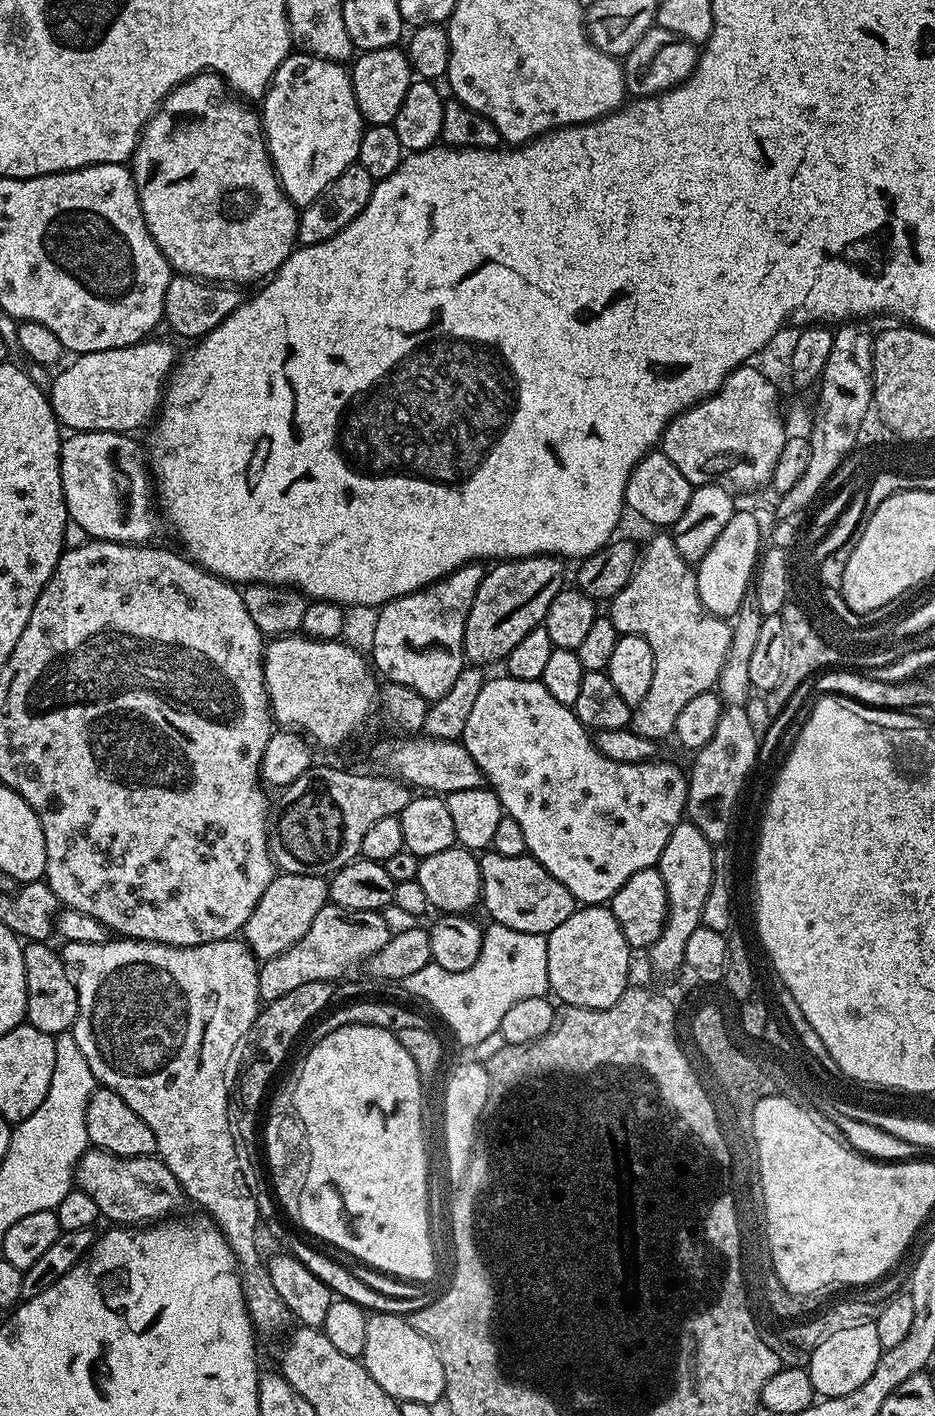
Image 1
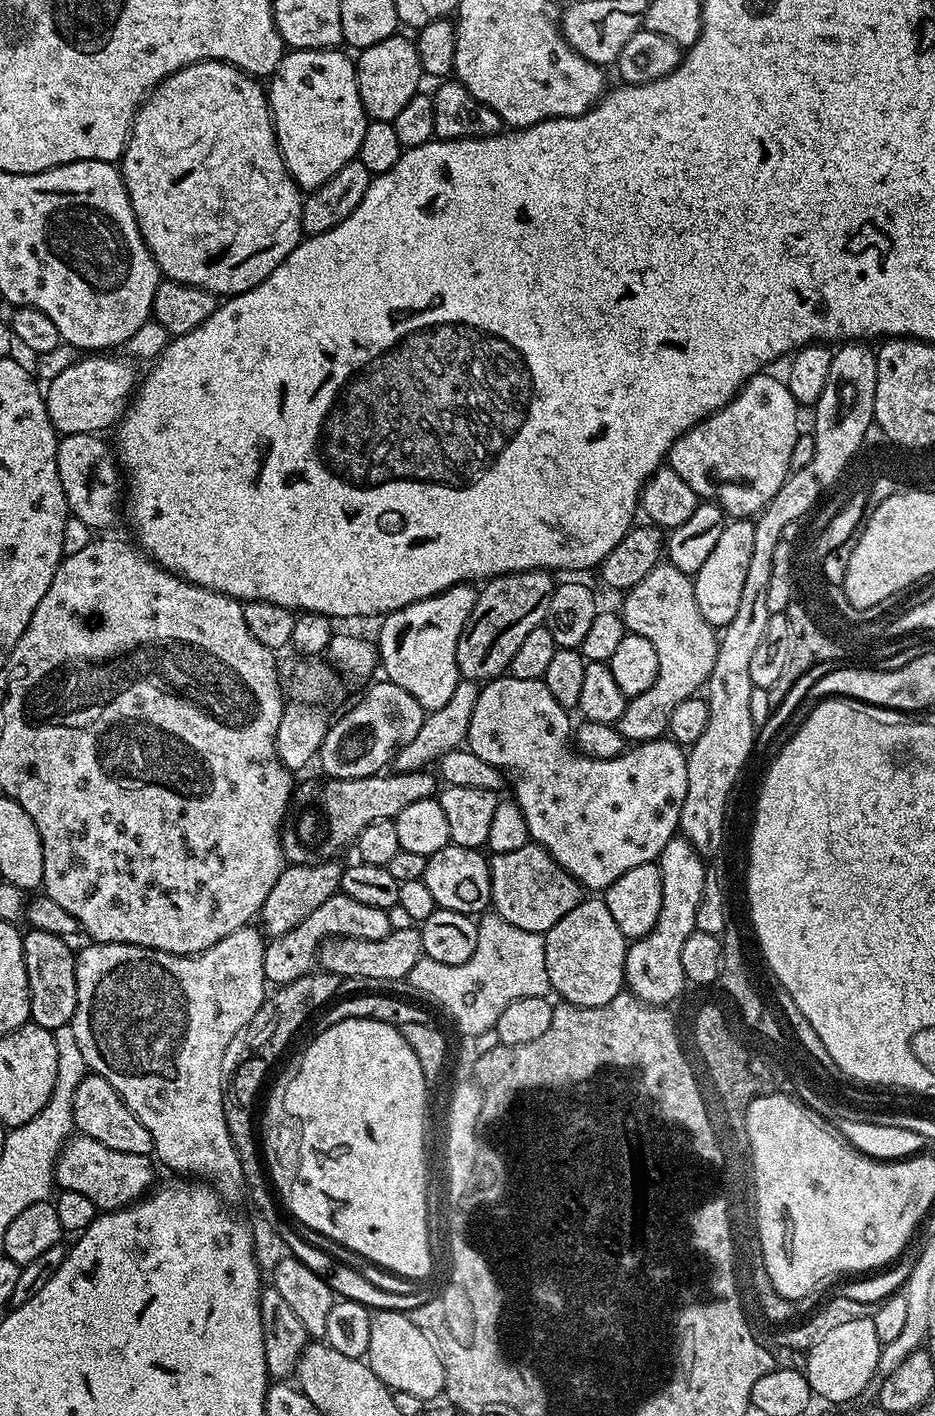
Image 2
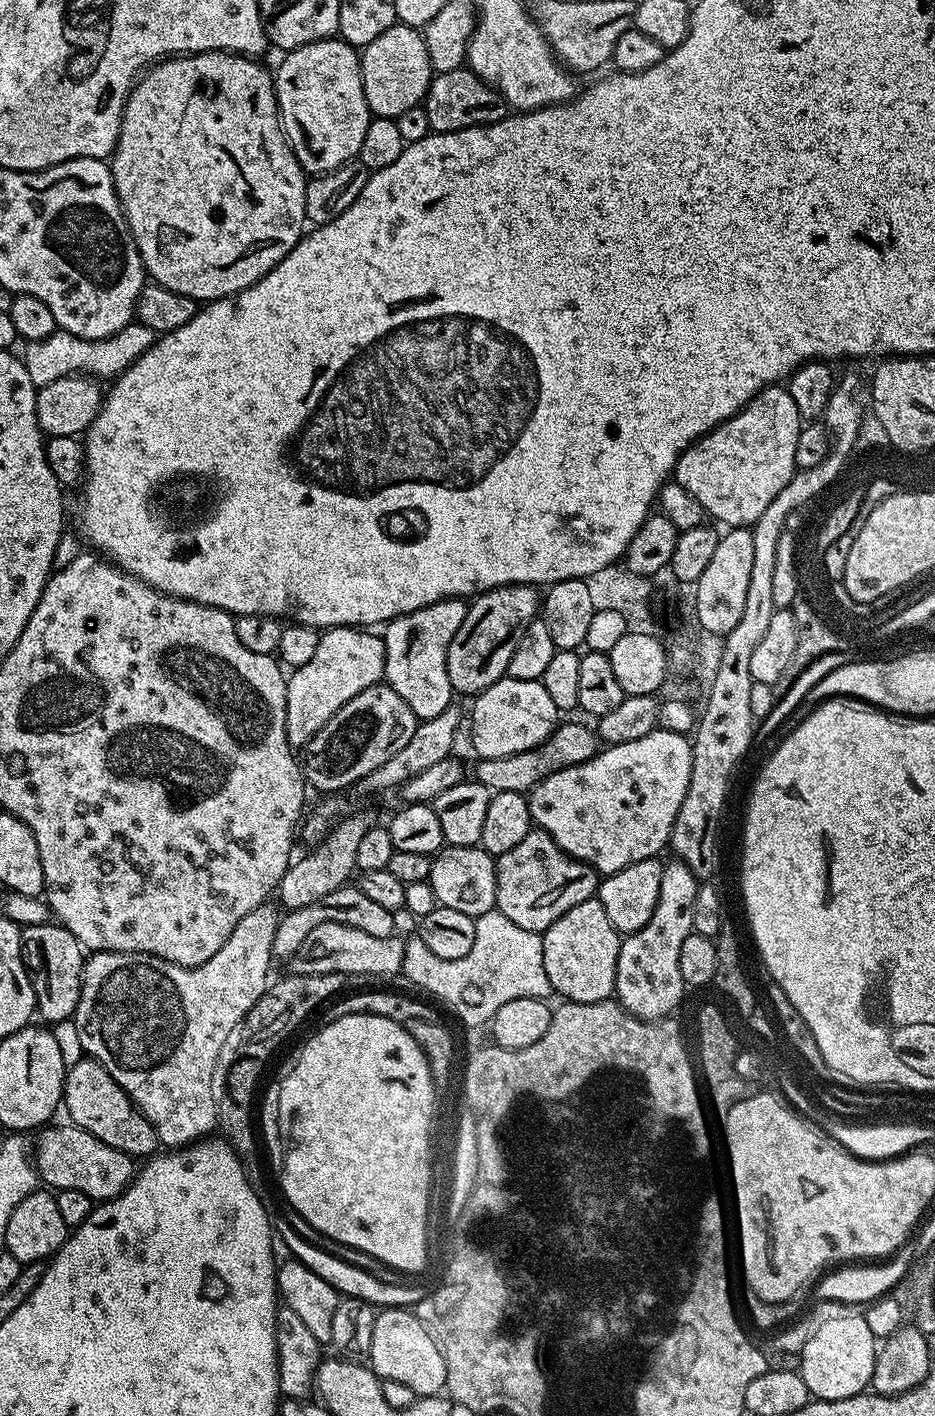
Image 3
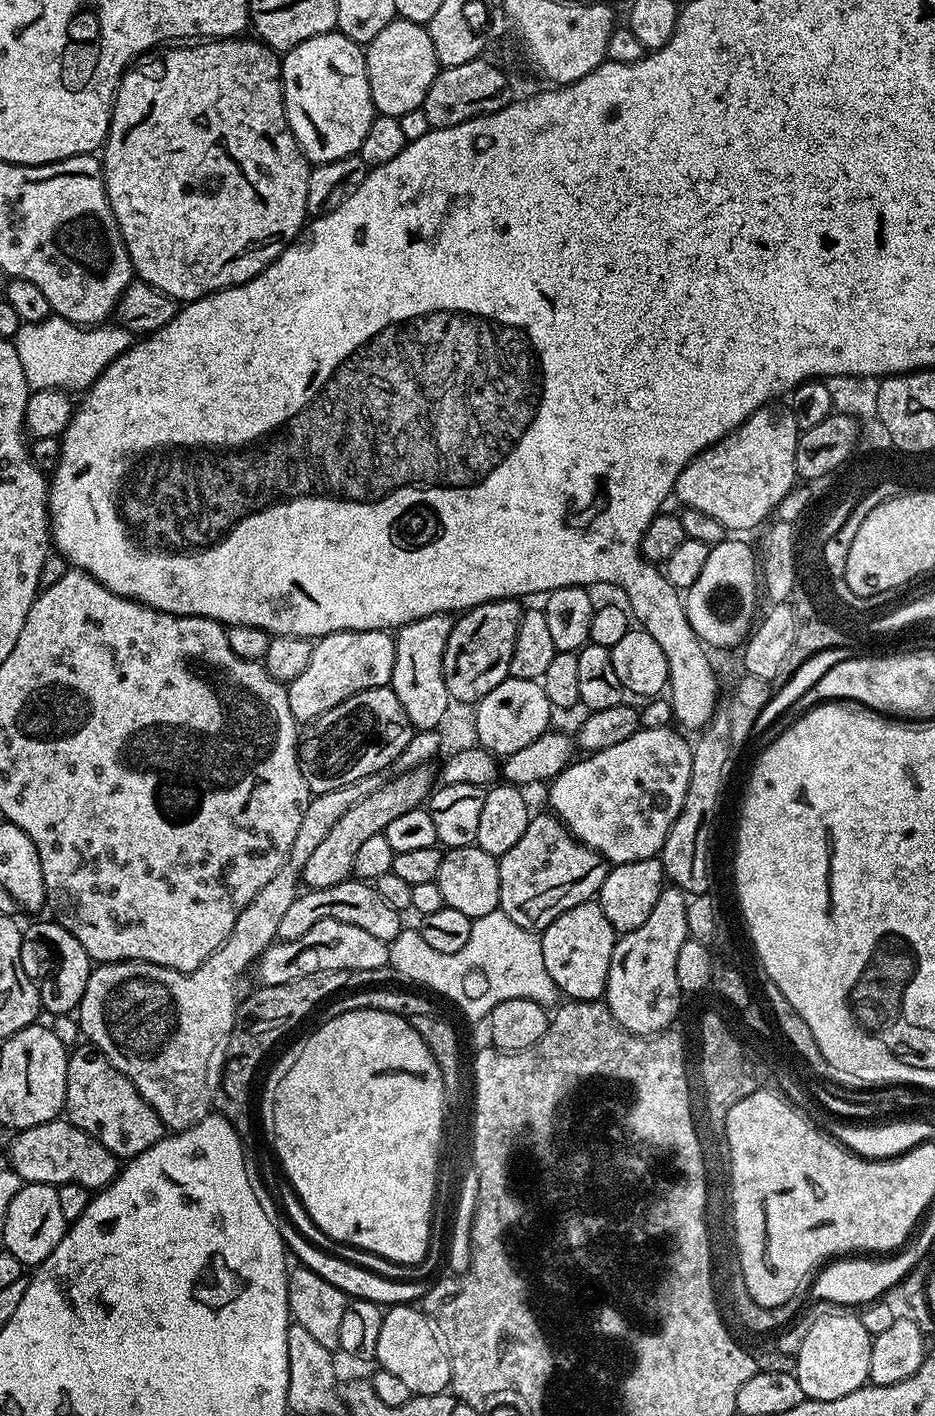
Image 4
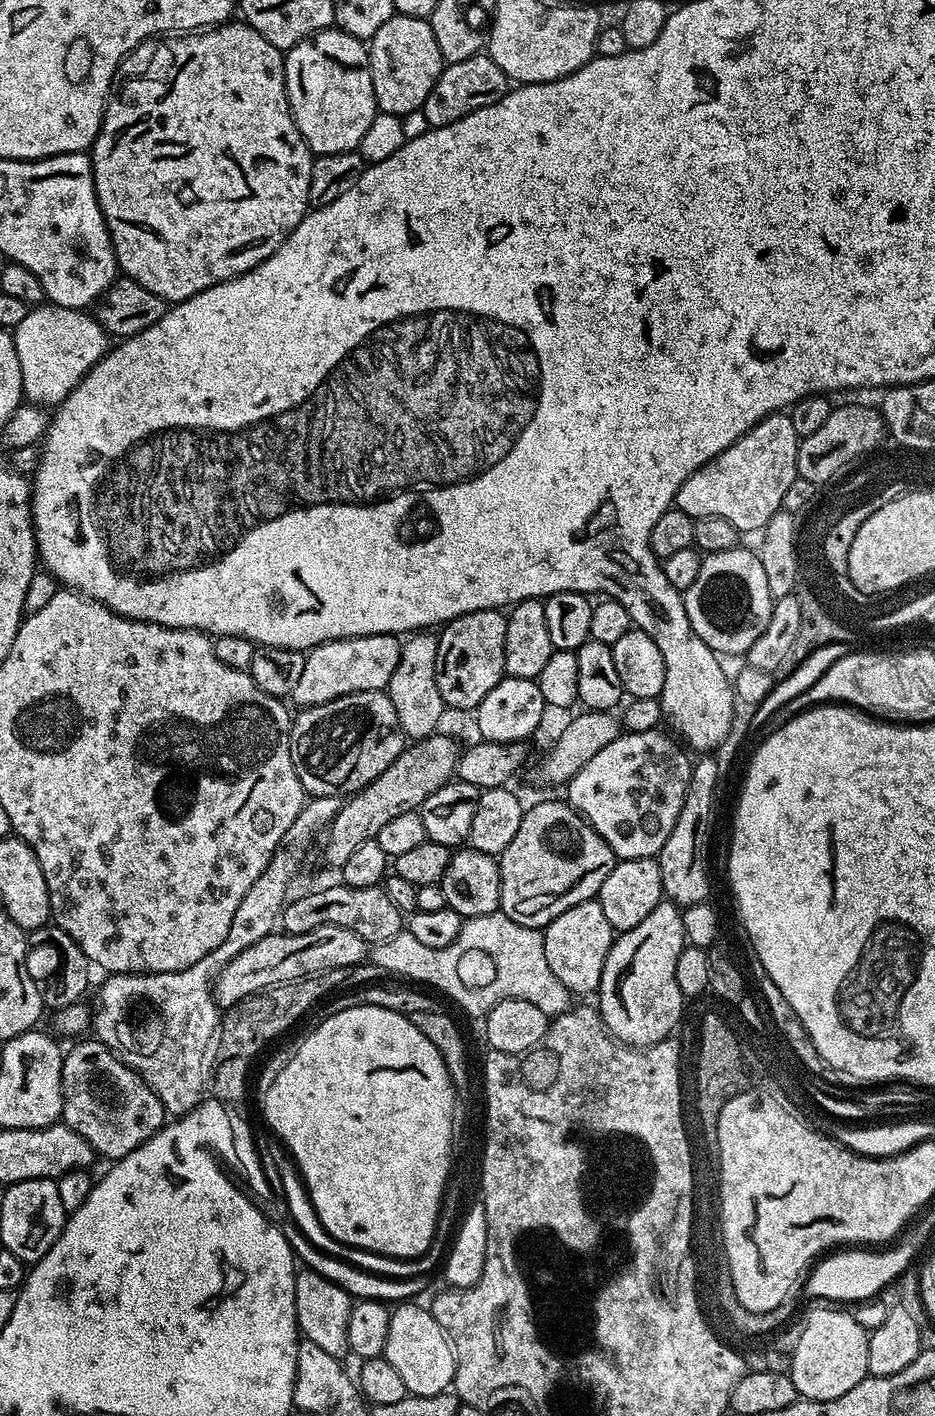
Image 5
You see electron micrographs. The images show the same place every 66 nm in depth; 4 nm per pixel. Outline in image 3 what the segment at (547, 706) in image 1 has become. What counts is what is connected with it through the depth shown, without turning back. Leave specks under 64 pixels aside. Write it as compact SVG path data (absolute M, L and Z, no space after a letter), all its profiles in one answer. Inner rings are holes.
M505 675L503 680L479 693L471 704L472 748L480 760L506 758L536 748L551 736L558 723L554 702L539 680L519 680ZM656 727L653 732L646 734L646 738L638 738L638 742L626 742L625 744L613 744L605 747L599 756L590 761L590 766L581 766L575 769L574 774L557 774L547 776L545 780L540 781L531 792L527 793L528 809L532 815L532 822L535 827L542 829L567 856L573 856L574 859L589 864L595 868L601 877L614 874L634 862L651 860L659 857L663 848L669 847L672 838L672 827L678 818L678 810L682 810L682 798L686 798L686 790L690 786L690 770L692 769L692 741L685 733L671 732L662 727Z

